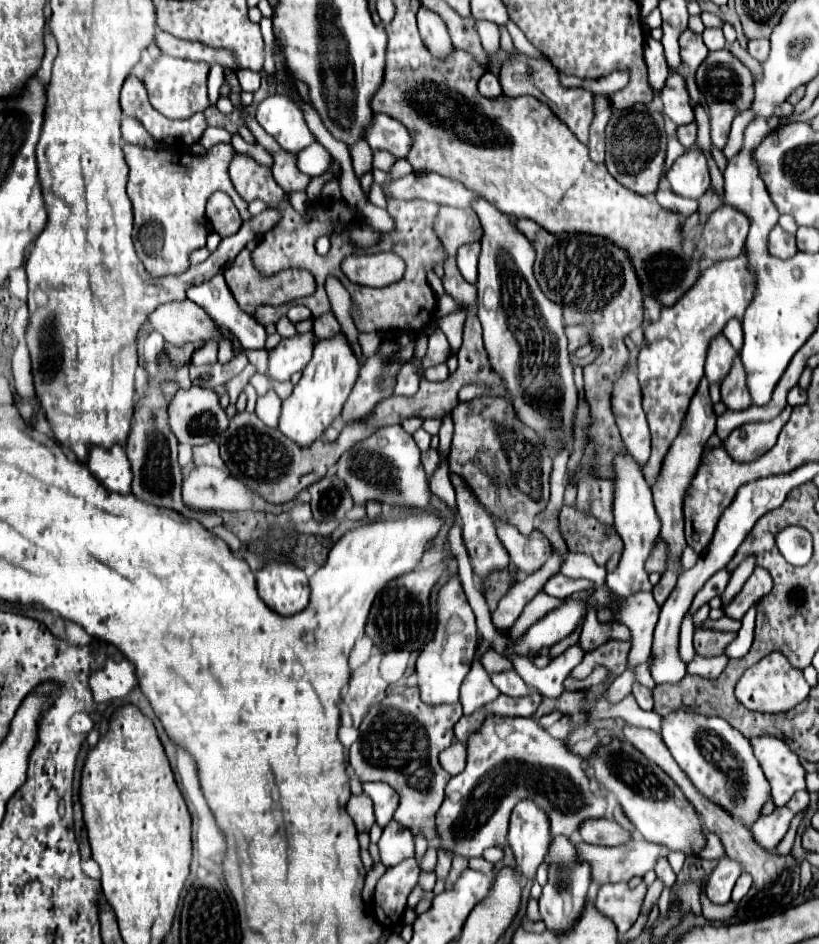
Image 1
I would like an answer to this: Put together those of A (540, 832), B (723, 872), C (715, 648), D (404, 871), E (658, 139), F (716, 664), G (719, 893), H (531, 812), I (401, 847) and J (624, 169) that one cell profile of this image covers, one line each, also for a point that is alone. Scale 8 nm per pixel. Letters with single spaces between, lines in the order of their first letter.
A H
B G
C
D
E J
F
I

